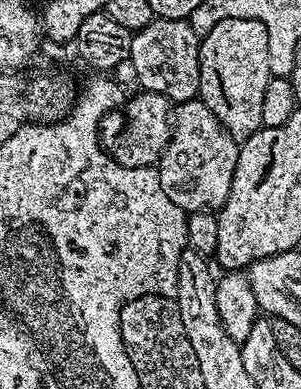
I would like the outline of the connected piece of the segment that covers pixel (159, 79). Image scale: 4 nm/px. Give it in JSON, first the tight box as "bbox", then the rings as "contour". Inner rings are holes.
{"bbox":[128,17,200,103],"contour":[[[155,17],[143,30],[130,39],[128,66],[134,69],[139,87],[170,99],[171,103],[192,102],[198,98],[200,88],[200,35],[180,18]]]}

